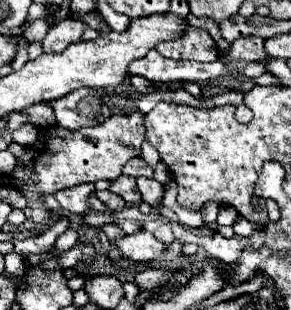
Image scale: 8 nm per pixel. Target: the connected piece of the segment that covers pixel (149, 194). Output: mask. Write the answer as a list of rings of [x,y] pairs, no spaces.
[[[139,178],[137,184],[139,184],[139,192],[143,196],[143,202],[153,206],[153,204],[157,204],[163,198],[165,188],[157,180],[153,180],[153,178]]]

